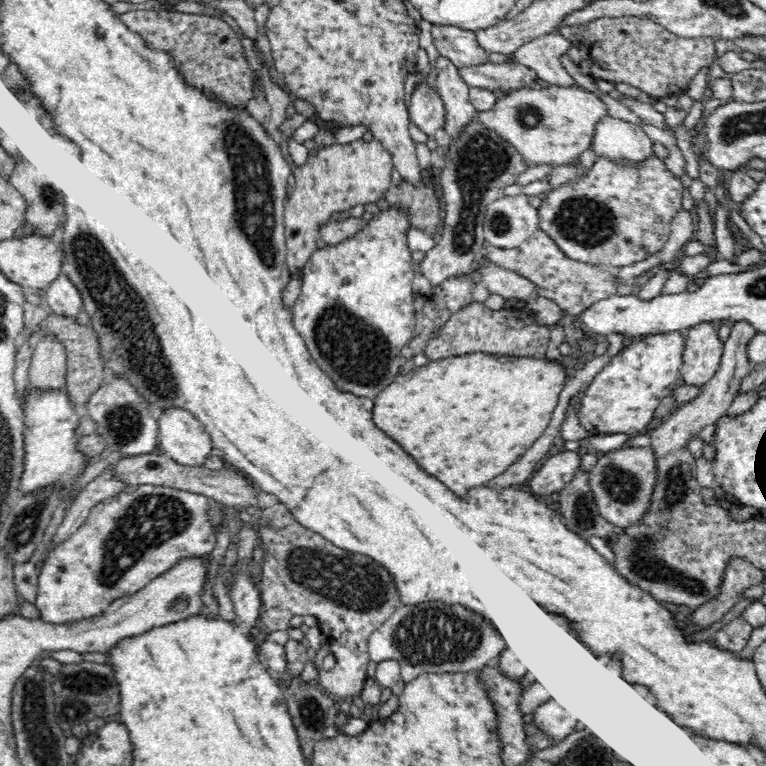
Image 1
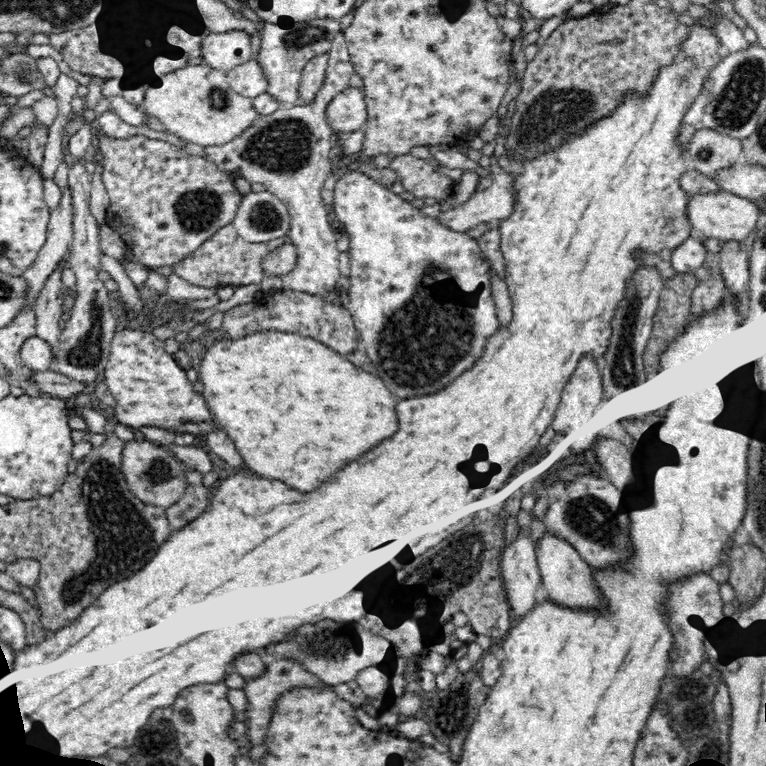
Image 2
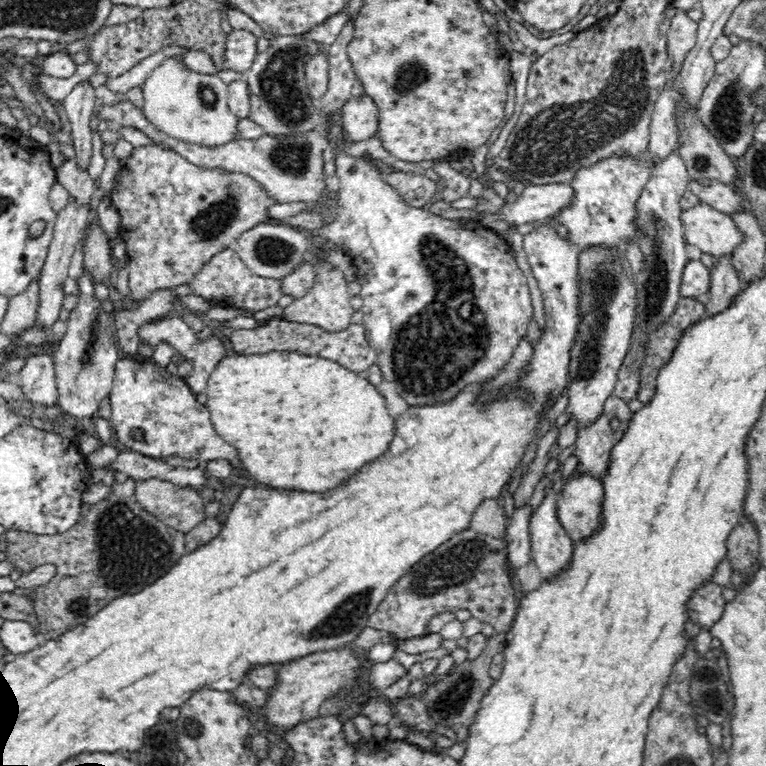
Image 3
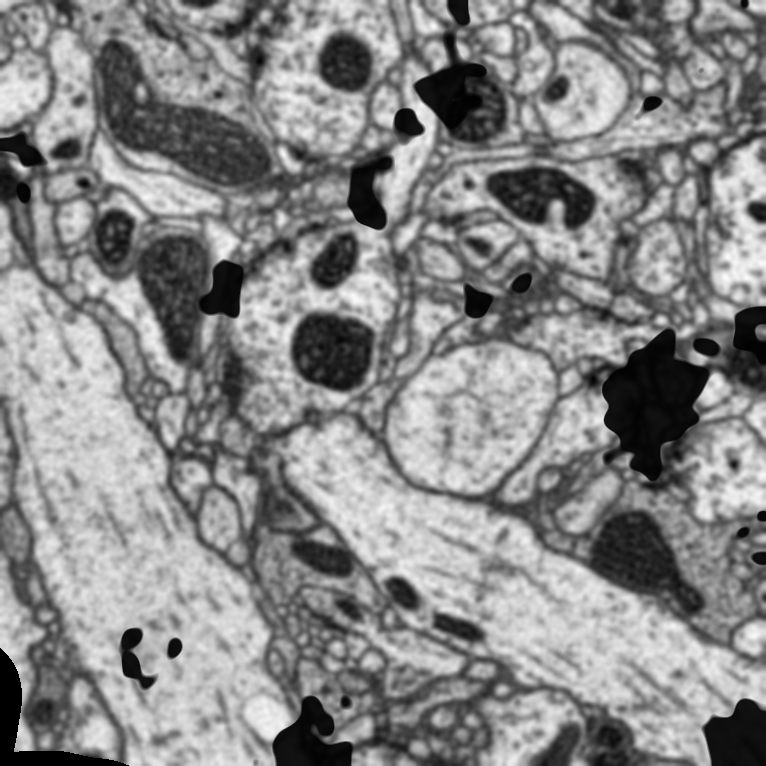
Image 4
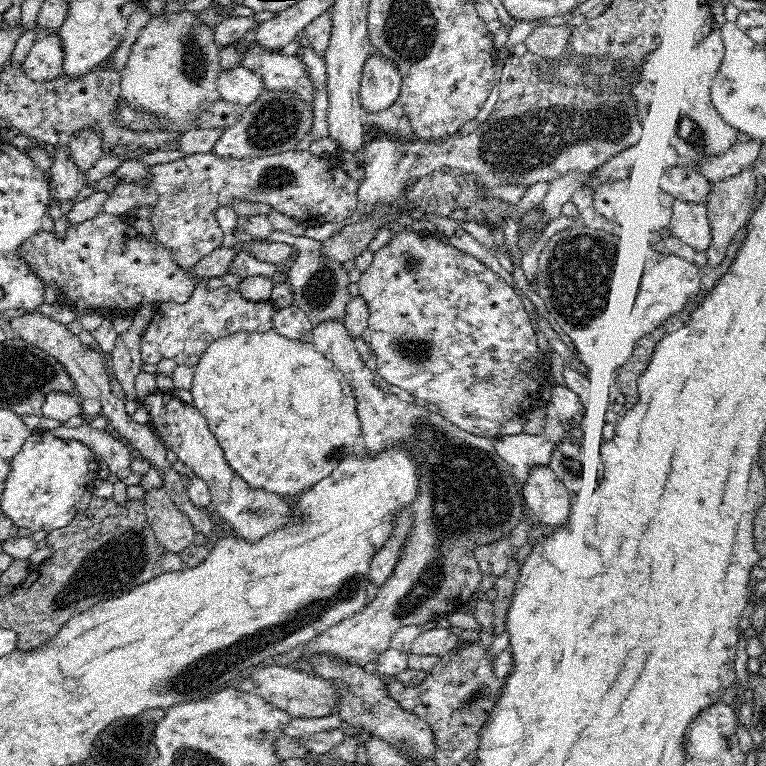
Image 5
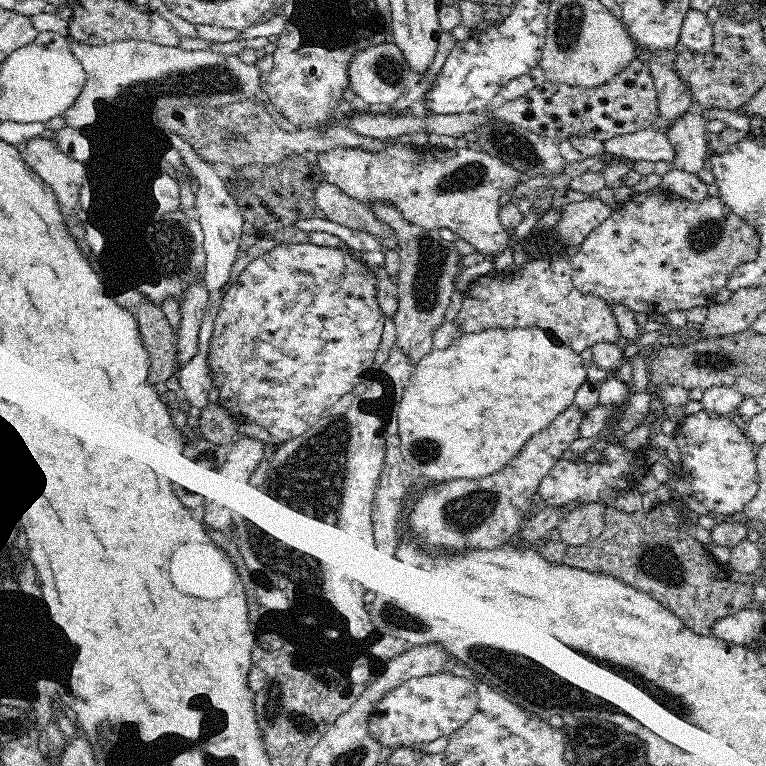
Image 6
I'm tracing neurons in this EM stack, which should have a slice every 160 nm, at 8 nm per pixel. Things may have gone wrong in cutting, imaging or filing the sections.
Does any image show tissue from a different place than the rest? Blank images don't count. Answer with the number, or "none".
none

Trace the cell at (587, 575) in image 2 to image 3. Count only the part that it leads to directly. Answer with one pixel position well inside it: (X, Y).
(551, 547)

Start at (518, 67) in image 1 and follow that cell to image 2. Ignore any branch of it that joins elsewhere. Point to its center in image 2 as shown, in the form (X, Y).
(249, 79)

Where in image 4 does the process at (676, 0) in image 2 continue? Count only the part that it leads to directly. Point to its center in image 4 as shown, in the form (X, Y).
(63, 133)

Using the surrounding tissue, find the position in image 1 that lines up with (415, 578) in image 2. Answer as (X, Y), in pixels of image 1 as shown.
(347, 573)

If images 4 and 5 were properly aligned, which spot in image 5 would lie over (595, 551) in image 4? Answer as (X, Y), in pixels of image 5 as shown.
(155, 555)

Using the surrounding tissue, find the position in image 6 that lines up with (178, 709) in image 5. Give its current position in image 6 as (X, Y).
(550, 716)

